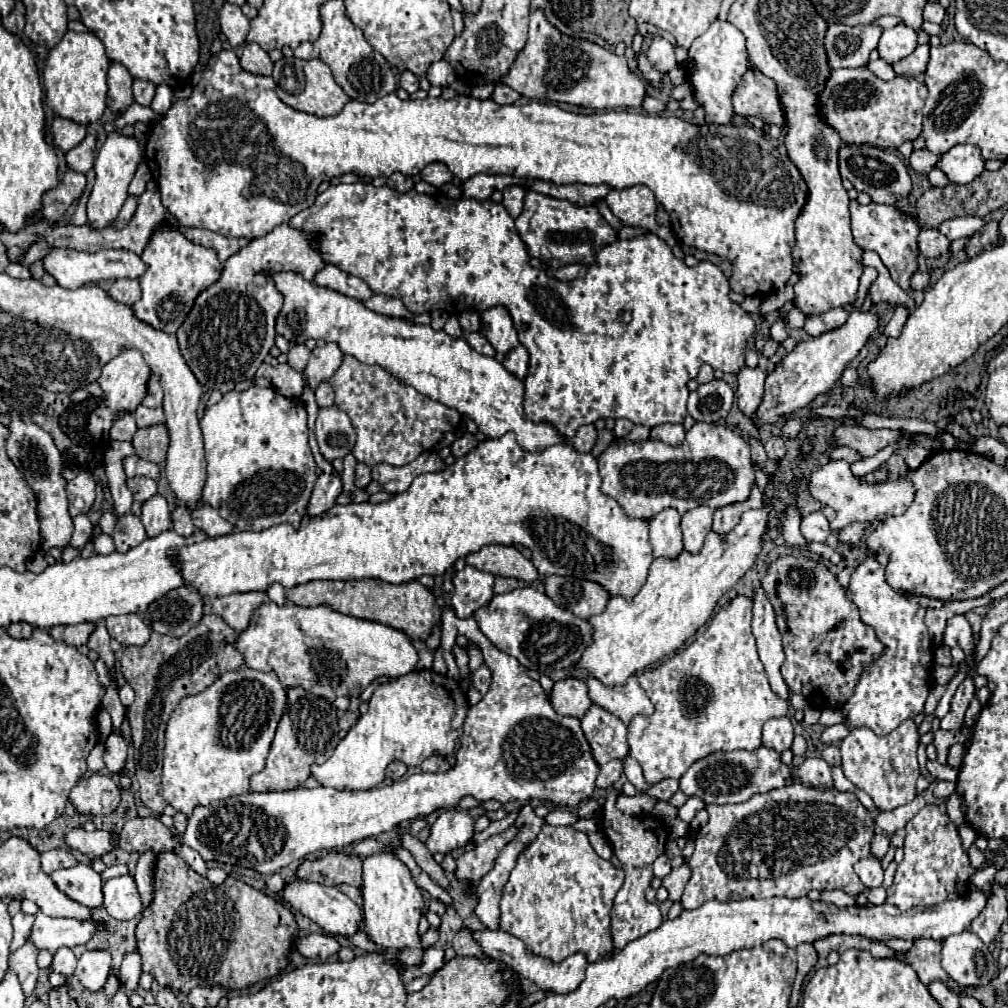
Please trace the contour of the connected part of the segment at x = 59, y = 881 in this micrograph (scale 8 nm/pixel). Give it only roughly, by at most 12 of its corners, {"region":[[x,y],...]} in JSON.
{"region":[[91,866],[55,870],[51,880],[87,908],[103,904],[101,878]]}

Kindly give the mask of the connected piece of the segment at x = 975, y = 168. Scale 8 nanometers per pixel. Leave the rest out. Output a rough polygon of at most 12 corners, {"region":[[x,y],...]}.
{"region":[[959,144],[937,166],[951,182],[969,184],[985,170],[977,146]]}

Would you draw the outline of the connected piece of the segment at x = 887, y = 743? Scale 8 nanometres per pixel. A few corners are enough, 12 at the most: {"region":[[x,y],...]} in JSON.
{"region":[[855,728],[841,742],[843,774],[879,810],[917,796],[919,732]]}

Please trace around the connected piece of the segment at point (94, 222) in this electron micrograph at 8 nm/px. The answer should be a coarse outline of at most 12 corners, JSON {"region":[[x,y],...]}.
{"region":[[107,136],[87,200],[87,224],[113,226],[143,148]]}

